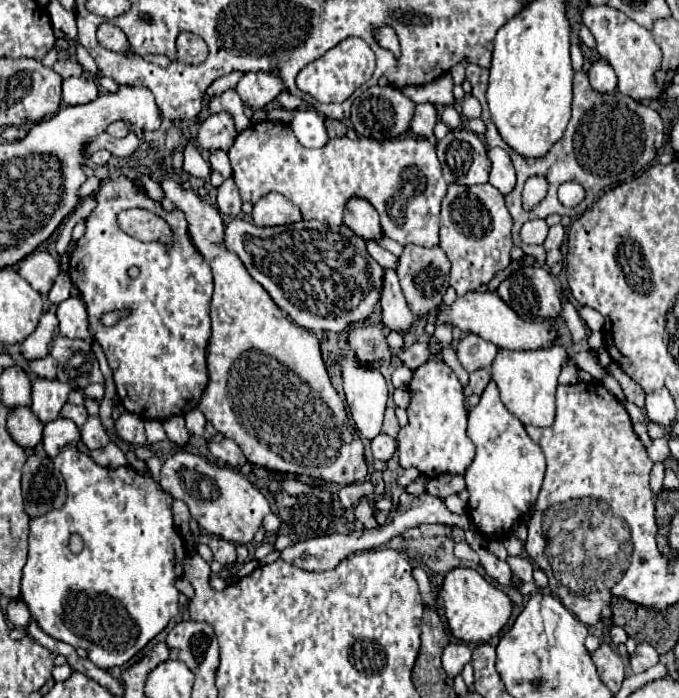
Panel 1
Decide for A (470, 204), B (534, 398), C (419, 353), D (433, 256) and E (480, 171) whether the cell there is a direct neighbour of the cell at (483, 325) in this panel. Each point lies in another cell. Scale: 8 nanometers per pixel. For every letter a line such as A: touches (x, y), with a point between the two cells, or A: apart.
A: touches (467, 291)
B: touches (527, 349)
C: apart
D: touches (437, 309)
E: apart

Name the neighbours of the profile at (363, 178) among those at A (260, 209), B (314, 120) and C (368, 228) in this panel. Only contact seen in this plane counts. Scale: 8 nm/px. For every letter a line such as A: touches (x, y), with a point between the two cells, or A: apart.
A: touches (286, 199)
B: touches (301, 143)
C: touches (370, 205)

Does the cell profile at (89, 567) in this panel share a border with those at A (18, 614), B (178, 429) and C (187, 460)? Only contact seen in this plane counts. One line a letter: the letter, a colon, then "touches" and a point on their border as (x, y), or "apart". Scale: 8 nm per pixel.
A: touches (27, 606)
B: apart
C: touches (165, 489)

